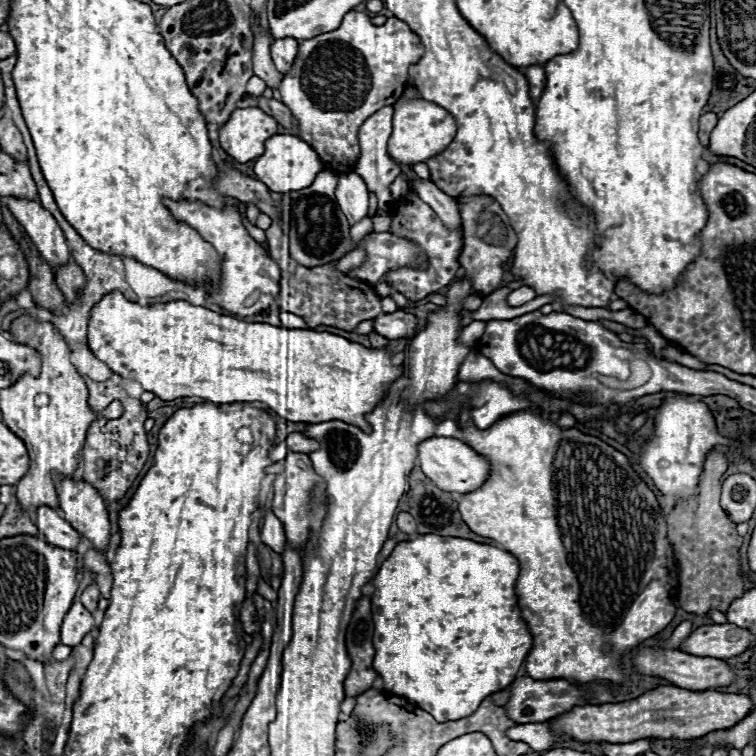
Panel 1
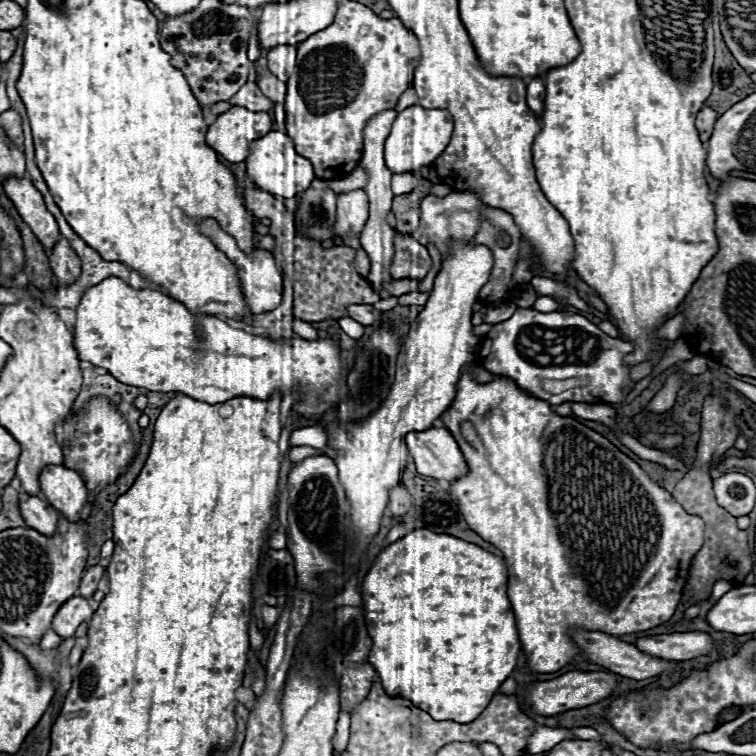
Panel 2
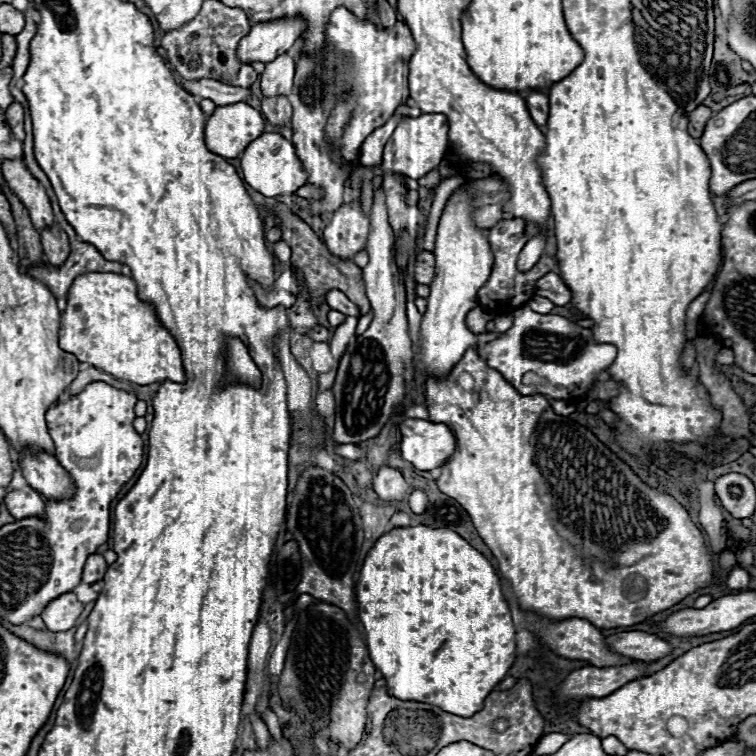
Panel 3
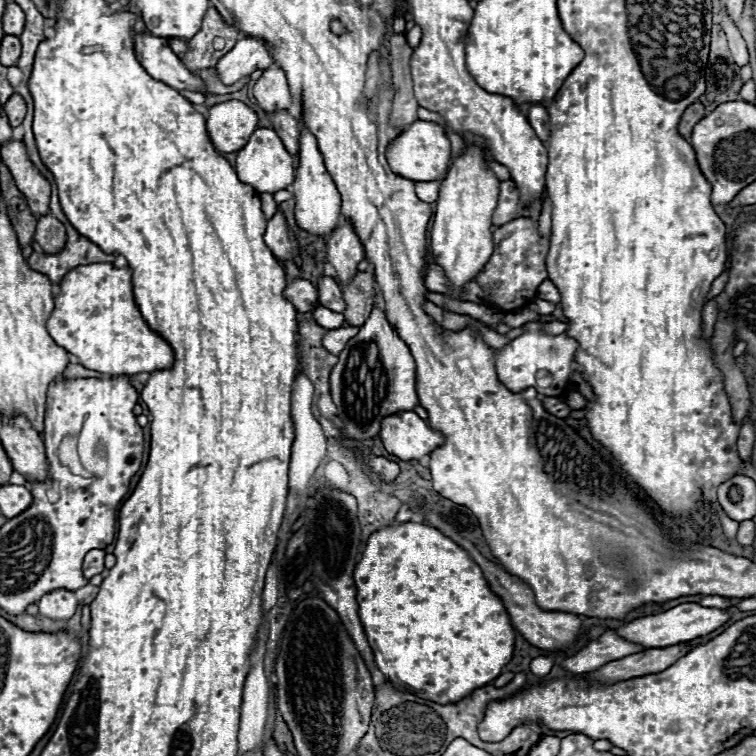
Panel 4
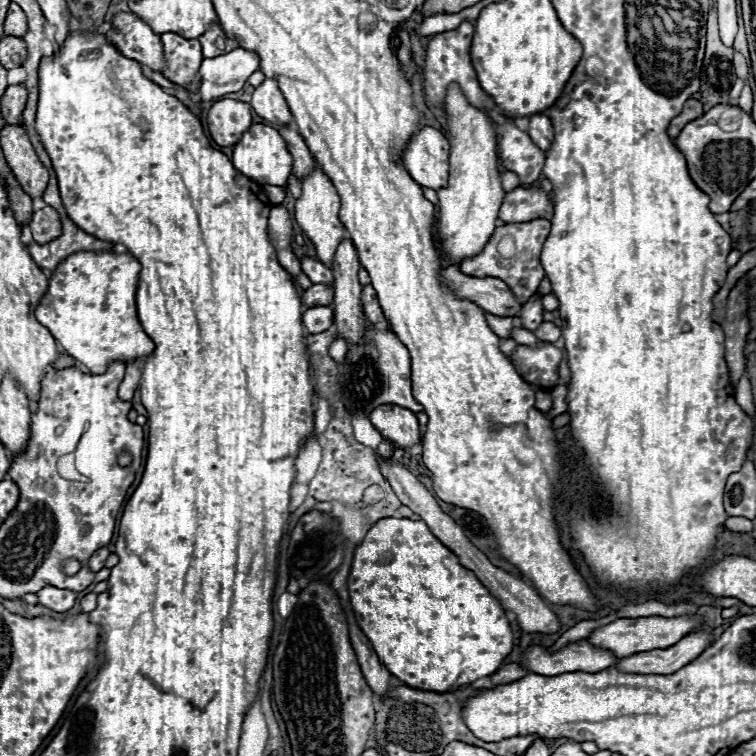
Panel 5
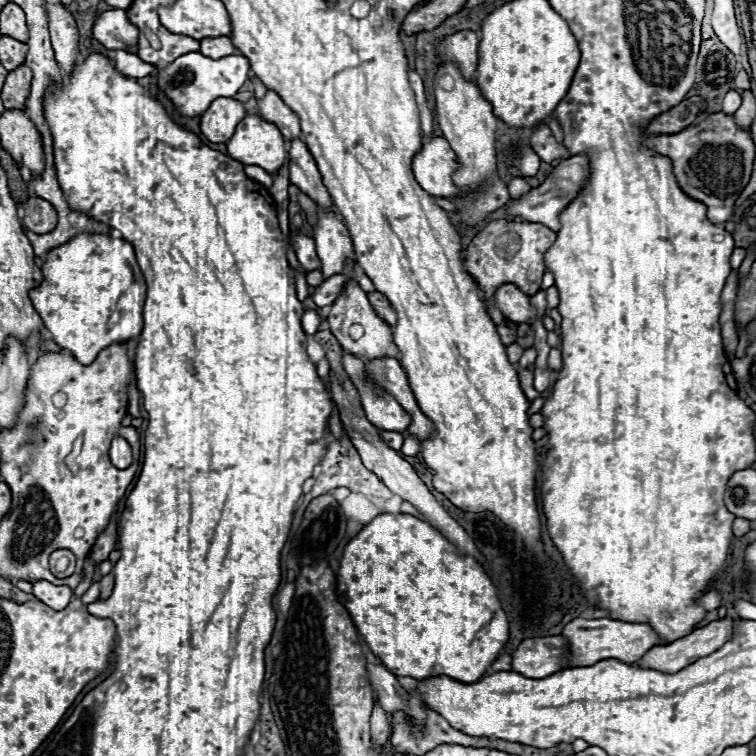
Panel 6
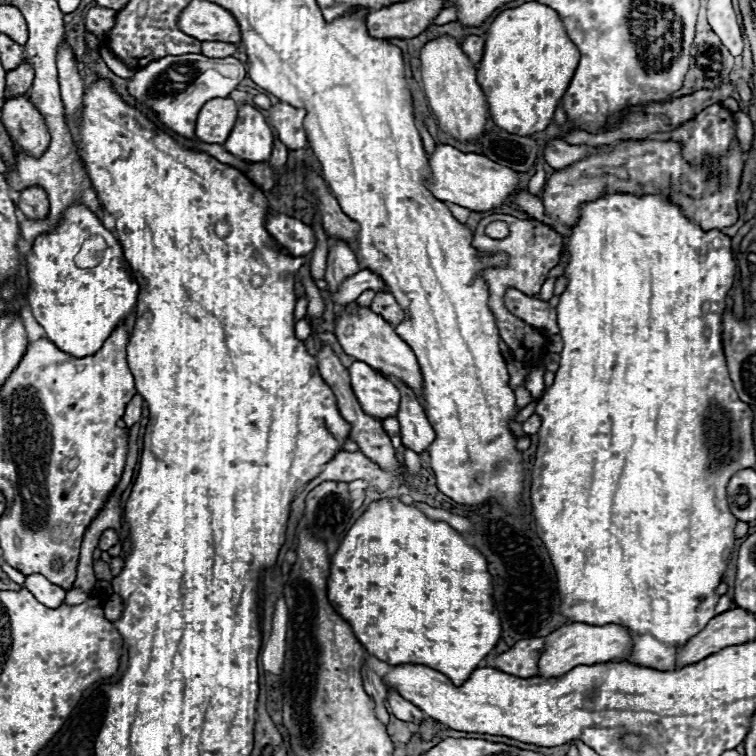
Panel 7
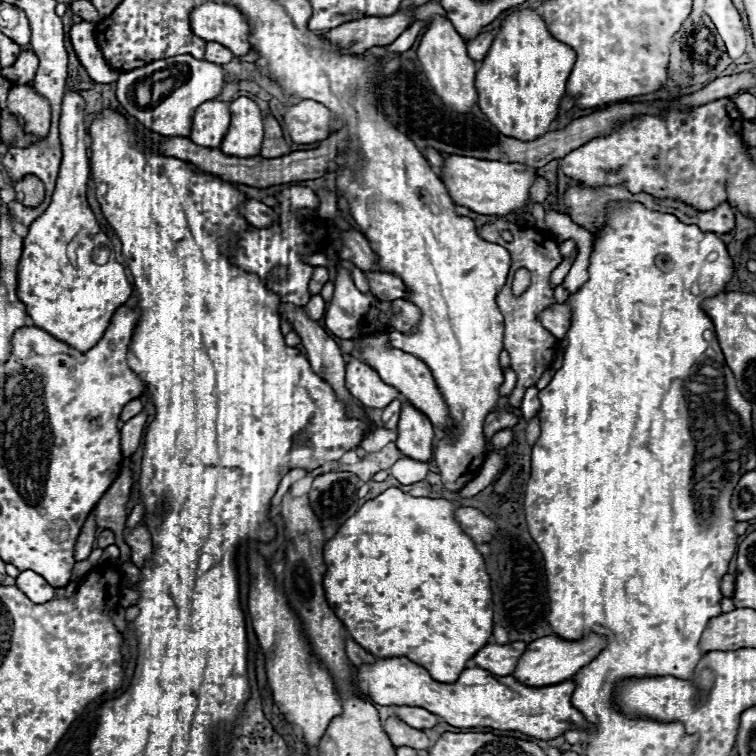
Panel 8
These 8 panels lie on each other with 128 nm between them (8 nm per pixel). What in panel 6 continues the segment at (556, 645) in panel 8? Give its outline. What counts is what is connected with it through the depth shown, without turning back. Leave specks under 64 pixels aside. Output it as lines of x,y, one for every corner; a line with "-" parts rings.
576,618
570,624
566,624
564,632
568,638
568,664
566,666
592,666
600,660
616,658
620,662
632,664
644,656
652,646
664,644
664,640
654,632
650,624
640,624
640,622
622,622
622,620
610,620
610,618
600,618
600,620
586,620
586,618

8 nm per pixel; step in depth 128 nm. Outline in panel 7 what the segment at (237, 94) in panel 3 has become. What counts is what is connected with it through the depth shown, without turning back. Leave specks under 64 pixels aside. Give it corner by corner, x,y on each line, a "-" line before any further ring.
90,8
90,12
86,14
86,30
96,34
98,38
106,38
108,32
114,28
116,24
116,12
110,8

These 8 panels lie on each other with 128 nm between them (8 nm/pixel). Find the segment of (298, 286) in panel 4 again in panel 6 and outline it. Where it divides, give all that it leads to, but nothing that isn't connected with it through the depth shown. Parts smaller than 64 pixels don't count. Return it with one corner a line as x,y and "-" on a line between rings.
336,274
336,276
330,276
326,278
314,292
312,292
312,300
316,306
332,306
332,302
336,300
336,296
340,294
340,290
344,288
346,284
346,276
344,274

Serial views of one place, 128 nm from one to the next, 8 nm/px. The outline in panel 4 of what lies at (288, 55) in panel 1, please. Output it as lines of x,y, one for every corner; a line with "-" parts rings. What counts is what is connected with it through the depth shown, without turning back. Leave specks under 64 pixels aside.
278,66
266,68
252,92
264,112
286,110
292,104
292,94
290,94
286,72

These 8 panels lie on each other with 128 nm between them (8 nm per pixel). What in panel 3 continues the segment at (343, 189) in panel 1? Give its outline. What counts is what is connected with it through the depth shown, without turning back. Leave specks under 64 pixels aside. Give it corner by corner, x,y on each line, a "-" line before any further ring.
360,202
342,204
328,226
324,228
324,242
334,256
354,258
358,250
364,250
370,232
370,220

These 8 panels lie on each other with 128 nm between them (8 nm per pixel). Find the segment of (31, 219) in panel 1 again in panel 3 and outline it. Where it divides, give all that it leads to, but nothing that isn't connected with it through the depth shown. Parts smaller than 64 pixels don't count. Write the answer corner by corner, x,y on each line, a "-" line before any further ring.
4,160
2,174
4,174
8,188
12,188
12,192
16,192
18,200
28,208
36,230
44,230
44,228
48,228
48,224
54,224
50,200
42,188
42,184
26,170
22,160

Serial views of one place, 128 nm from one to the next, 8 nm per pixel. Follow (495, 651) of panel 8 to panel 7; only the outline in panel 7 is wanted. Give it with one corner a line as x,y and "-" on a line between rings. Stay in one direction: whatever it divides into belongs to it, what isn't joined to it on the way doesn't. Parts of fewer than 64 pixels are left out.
526,638
516,642
508,652
494,658
492,666
518,676
518,678
530,678
538,672
538,660
544,652
544,638

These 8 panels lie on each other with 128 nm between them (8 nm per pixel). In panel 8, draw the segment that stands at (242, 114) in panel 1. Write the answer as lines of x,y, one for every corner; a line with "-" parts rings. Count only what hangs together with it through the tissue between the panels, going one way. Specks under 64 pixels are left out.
208,100
198,106
192,122
190,140
198,146
218,148
230,126
230,108
228,102

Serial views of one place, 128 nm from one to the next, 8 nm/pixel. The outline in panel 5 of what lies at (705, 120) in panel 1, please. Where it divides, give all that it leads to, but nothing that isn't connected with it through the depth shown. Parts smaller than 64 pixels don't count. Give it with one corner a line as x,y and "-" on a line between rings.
690,98
690,100
684,104
684,110
682,110
682,112
680,112
672,122
670,122
670,128
668,128
670,138
676,138
676,136
680,134
680,130
682,130
688,122
700,118
702,114
704,114
702,104
700,104
698,100
694,100
694,98

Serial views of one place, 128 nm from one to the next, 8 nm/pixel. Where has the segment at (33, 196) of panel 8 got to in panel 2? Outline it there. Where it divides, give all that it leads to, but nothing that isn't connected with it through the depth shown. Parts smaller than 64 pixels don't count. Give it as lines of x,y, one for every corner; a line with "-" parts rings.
60,238
58,244
54,246
54,250
50,254
50,268
60,286
68,286
76,280
76,276
80,276
80,272
82,272
80,260
78,260
76,252
70,248
66,238

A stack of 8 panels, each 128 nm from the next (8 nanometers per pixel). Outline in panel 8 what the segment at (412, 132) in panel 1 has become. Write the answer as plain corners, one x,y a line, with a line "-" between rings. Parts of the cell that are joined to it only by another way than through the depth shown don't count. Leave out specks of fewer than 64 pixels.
450,154
444,158
442,182
450,194
450,198
458,206
466,206
478,214
498,214
504,216
508,212
516,212
528,204
528,190
534,182
536,174
524,164
506,164
498,160
480,160
468,156

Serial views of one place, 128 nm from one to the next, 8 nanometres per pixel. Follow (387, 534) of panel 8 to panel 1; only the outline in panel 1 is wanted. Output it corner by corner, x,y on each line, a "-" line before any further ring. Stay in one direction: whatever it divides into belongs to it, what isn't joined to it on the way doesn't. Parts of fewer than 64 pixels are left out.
422,534
414,540
400,542
392,550
388,560
380,566
380,570
374,578
376,590
372,594
374,648
376,648
374,668
384,680
384,690
394,694
394,696
402,696
406,700
412,700
412,704
424,708
436,720
444,722
444,720
460,720
464,716
470,716
486,696
490,696
494,692
500,692
502,688
510,686
512,680
516,678
516,672
518,672
520,664
524,662
524,658
528,656
528,652
532,648
532,634
528,632
528,626
524,624
524,618
520,616
516,590
514,590
516,580
518,580
518,572
520,572
520,564
516,560
516,556
512,556
506,550
500,550
500,548
494,548
494,546
488,546
488,544
480,544
480,542
474,542
474,540
464,540
464,538
454,538
454,536

